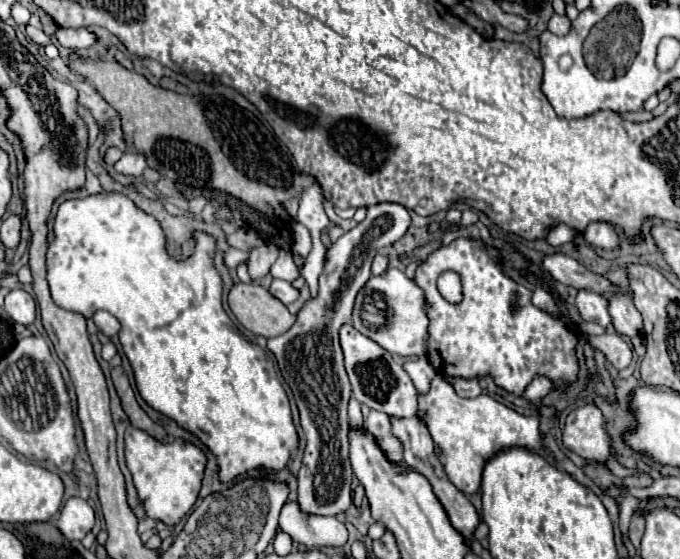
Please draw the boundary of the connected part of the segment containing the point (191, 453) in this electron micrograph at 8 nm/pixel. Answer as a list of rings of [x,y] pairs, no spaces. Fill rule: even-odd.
[[[128,426],[124,434],[124,458],[128,470],[132,472],[138,498],[144,504],[144,510],[150,518],[174,526],[192,510],[204,476],[206,456],[202,454],[202,450],[184,440],[162,444],[144,430]]]

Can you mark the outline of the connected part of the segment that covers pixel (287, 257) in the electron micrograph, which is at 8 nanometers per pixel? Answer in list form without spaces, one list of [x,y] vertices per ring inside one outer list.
[[[286,250],[280,252],[278,260],[276,260],[276,262],[272,264],[272,268],[270,268],[270,274],[272,274],[274,278],[288,282],[292,282],[300,276],[298,268],[293,261],[292,254],[286,252]]]

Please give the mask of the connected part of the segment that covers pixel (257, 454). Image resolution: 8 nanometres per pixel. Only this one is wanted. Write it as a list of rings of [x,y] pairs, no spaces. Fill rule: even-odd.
[[[100,194],[100,196],[88,196],[84,200],[66,200],[58,208],[54,232],[56,232],[56,238],[48,246],[48,256],[46,256],[52,300],[66,310],[74,310],[74,312],[84,314],[86,318],[92,316],[96,310],[106,310],[120,320],[120,324],[122,324],[120,342],[122,342],[122,348],[124,348],[124,352],[126,352],[126,356],[132,364],[140,396],[154,410],[172,418],[180,428],[190,430],[194,436],[198,436],[202,440],[202,444],[206,444],[210,448],[210,452],[216,456],[216,462],[218,462],[218,480],[220,482],[232,482],[234,478],[238,478],[238,476],[242,476],[250,470],[268,470],[268,472],[274,472],[274,474],[284,470],[292,460],[292,452],[296,452],[298,446],[300,446],[300,438],[298,438],[296,426],[292,422],[290,402],[288,402],[288,396],[286,396],[286,392],[284,392],[284,388],[282,388],[282,384],[280,384],[280,380],[274,372],[274,364],[272,364],[270,356],[258,344],[252,344],[244,336],[240,336],[234,322],[226,316],[226,312],[222,308],[222,280],[220,280],[220,274],[216,272],[216,268],[213,266],[214,240],[206,234],[196,234],[196,246],[198,246],[196,252],[186,262],[176,262],[170,256],[166,256],[166,240],[164,240],[160,224],[152,216],[138,210],[132,204],[132,200],[128,200],[126,196],[120,196],[120,194]]]

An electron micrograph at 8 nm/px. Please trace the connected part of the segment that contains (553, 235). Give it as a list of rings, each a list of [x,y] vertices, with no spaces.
[[[558,224],[556,228],[552,228],[550,230],[550,234],[548,234],[548,244],[552,244],[552,246],[560,246],[560,244],[566,244],[566,242],[572,242],[576,238],[576,232],[574,230],[570,230],[566,224]]]

